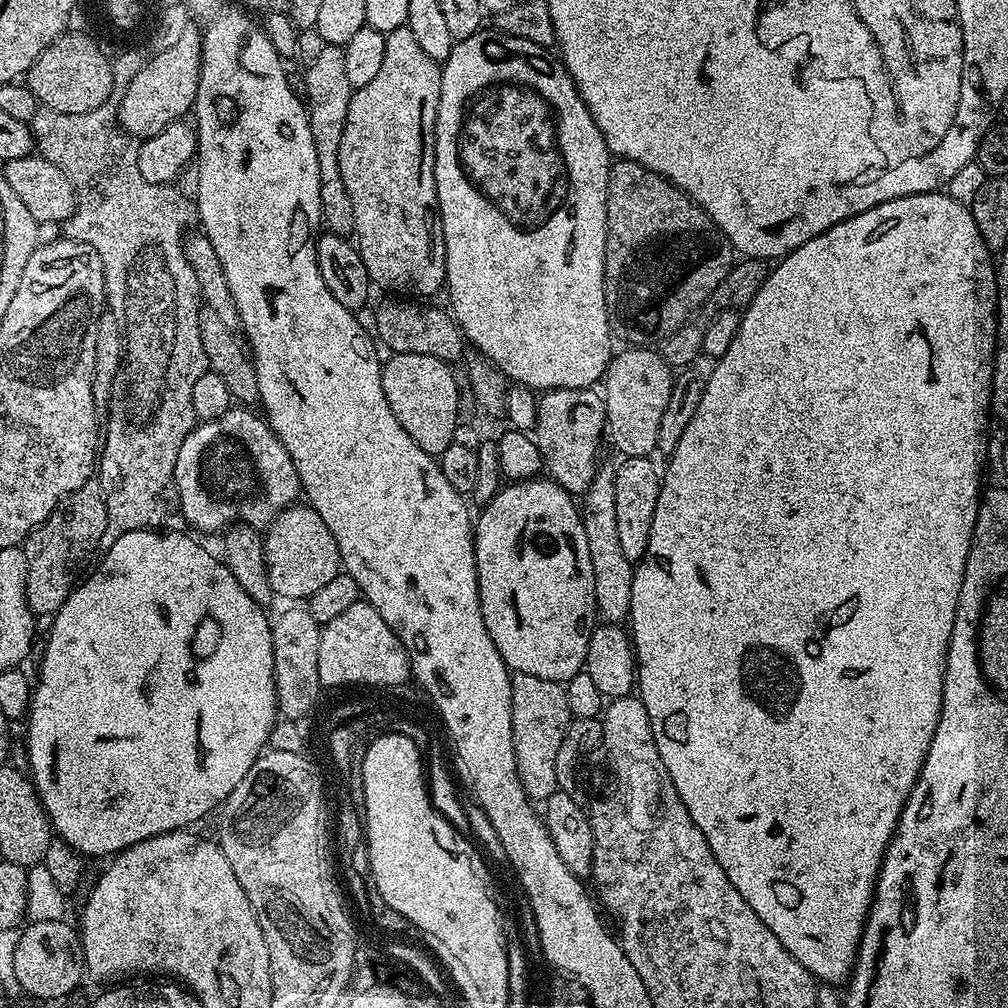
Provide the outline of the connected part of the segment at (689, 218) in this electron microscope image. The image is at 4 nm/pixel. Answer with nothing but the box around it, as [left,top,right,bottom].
[604,159,734,346]

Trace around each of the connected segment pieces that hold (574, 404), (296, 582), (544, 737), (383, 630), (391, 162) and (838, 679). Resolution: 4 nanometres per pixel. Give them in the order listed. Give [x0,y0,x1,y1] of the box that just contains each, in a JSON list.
[[534,387,606,494],[262,503,341,602],[512,673,573,802],[318,598,410,689],[338,26,446,298],[628,190,997,984]]

